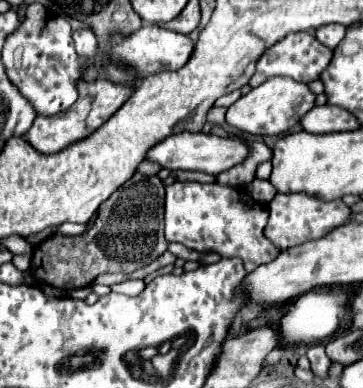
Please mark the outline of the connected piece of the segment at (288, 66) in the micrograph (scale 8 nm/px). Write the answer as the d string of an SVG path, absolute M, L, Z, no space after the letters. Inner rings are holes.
M290 33L286 35L282 41L274 43L272 47L268 47L262 57L256 63L256 73L250 79L250 87L258 87L264 83L264 79L268 77L276 77L276 75L286 75L292 77L300 83L310 83L320 79L322 71L328 67L328 63L332 61L332 49L328 49L326 45L322 45L314 35L310 33Z

